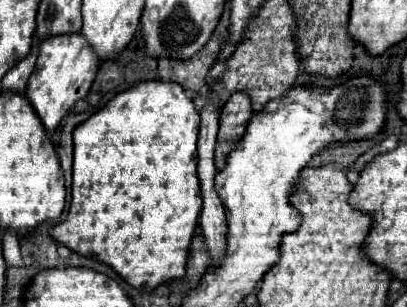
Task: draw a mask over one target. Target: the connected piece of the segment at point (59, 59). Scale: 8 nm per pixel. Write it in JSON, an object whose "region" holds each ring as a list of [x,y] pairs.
{"region":[[[63,34],[63,38],[47,38],[47,42],[41,42],[37,66],[27,82],[27,98],[31,100],[35,112],[39,114],[43,126],[51,132],[57,128],[61,118],[67,114],[67,110],[79,100],[85,98],[101,62],[95,58],[95,50],[87,46],[87,40],[83,34]]]}

